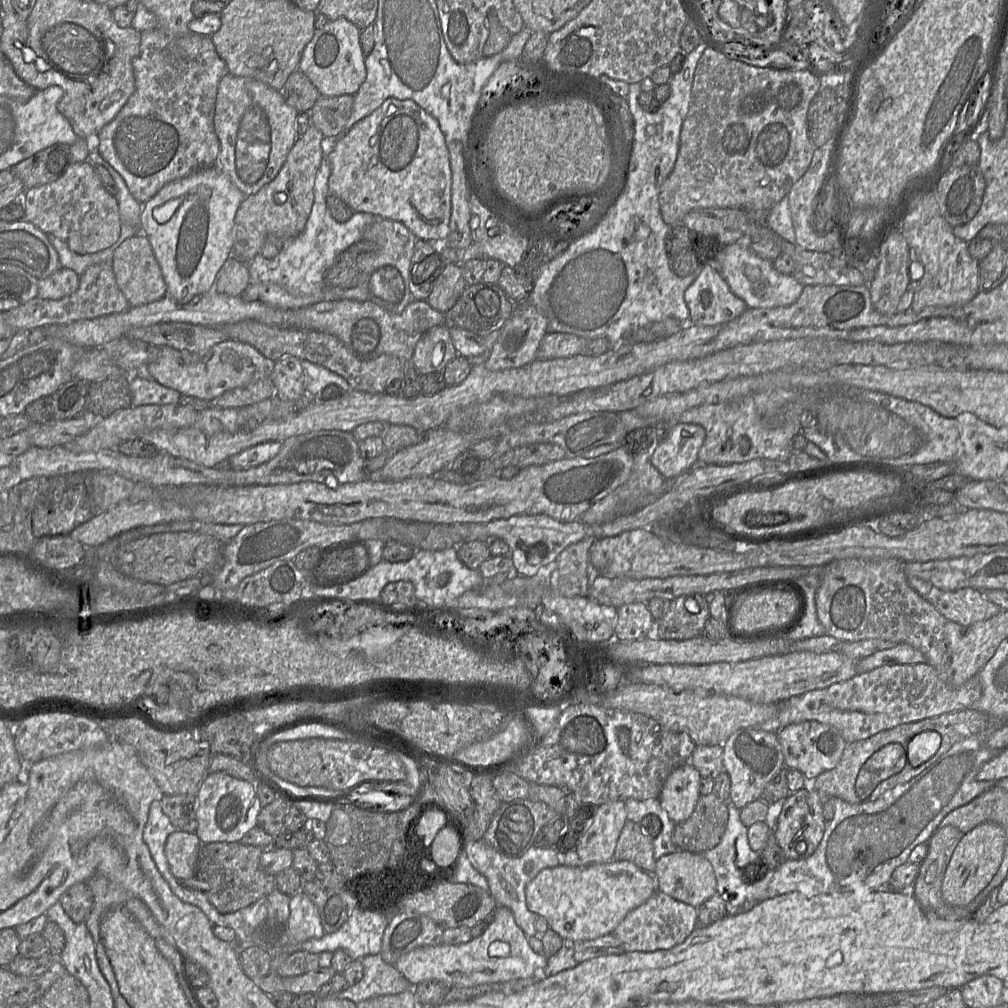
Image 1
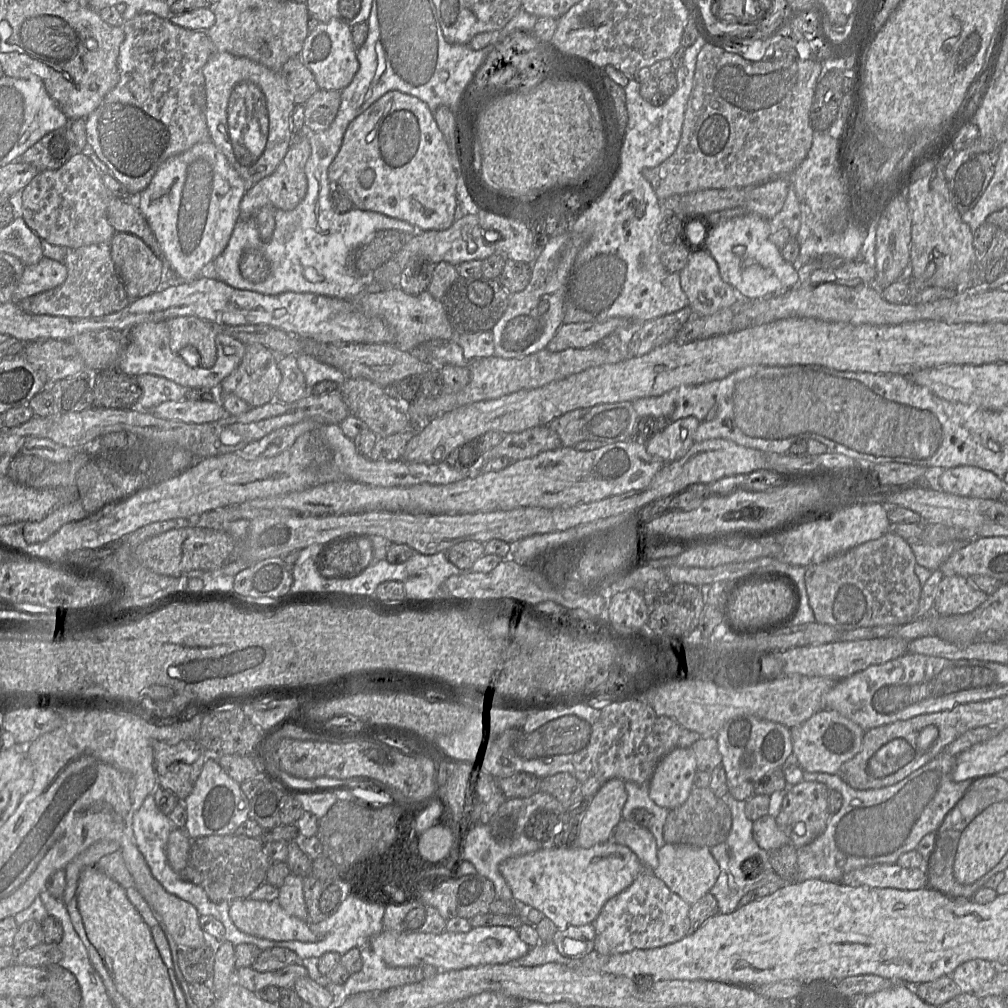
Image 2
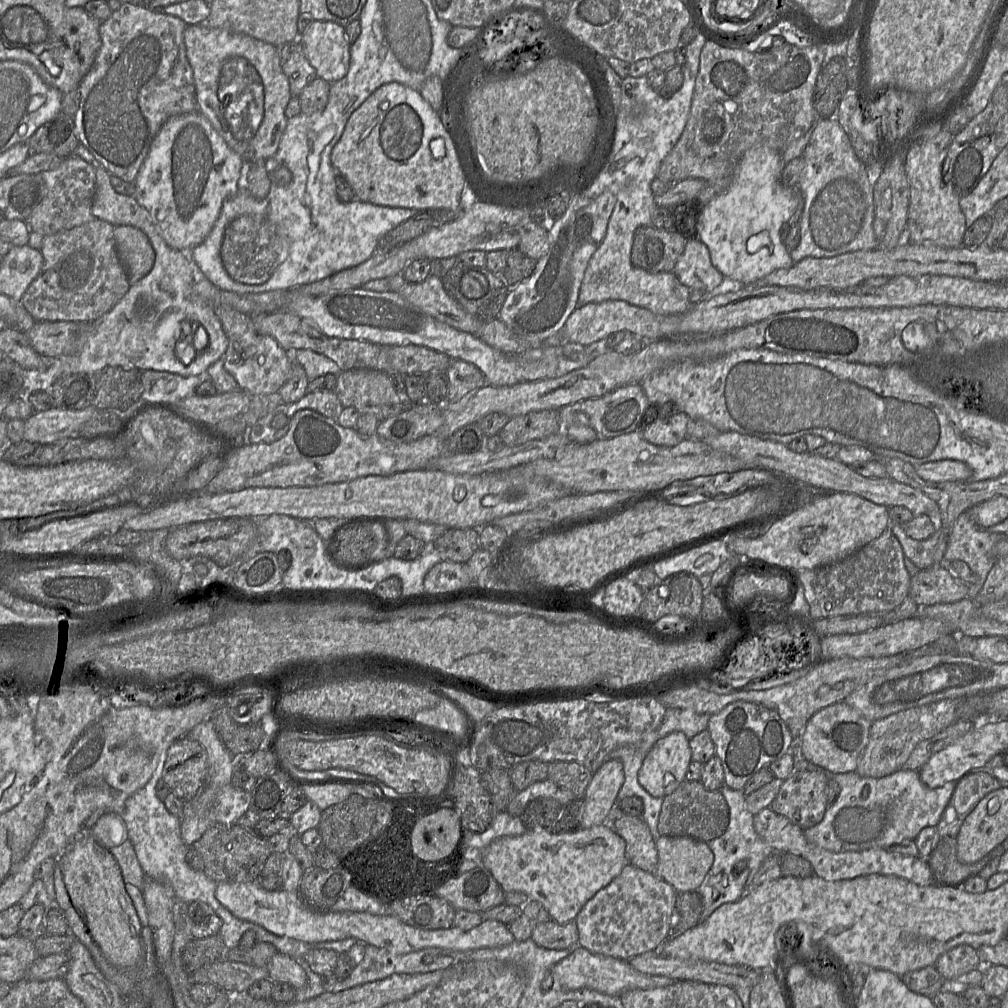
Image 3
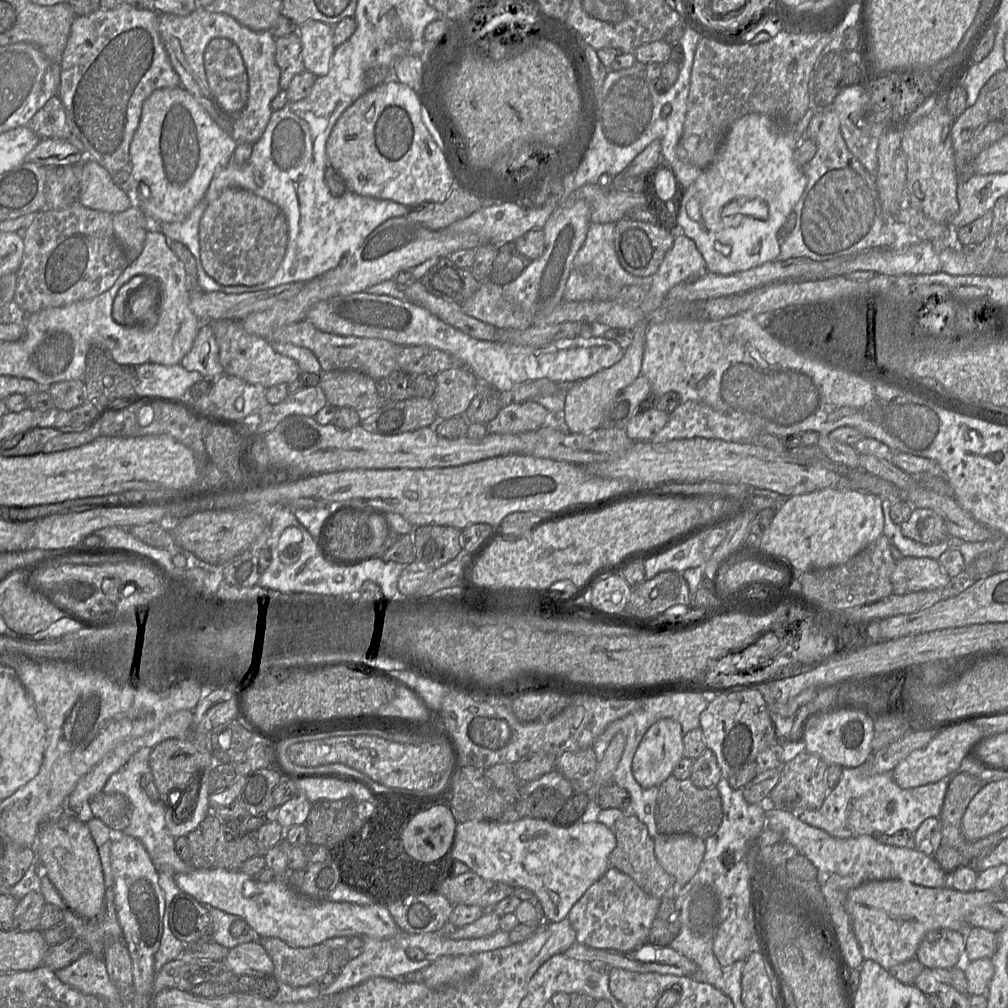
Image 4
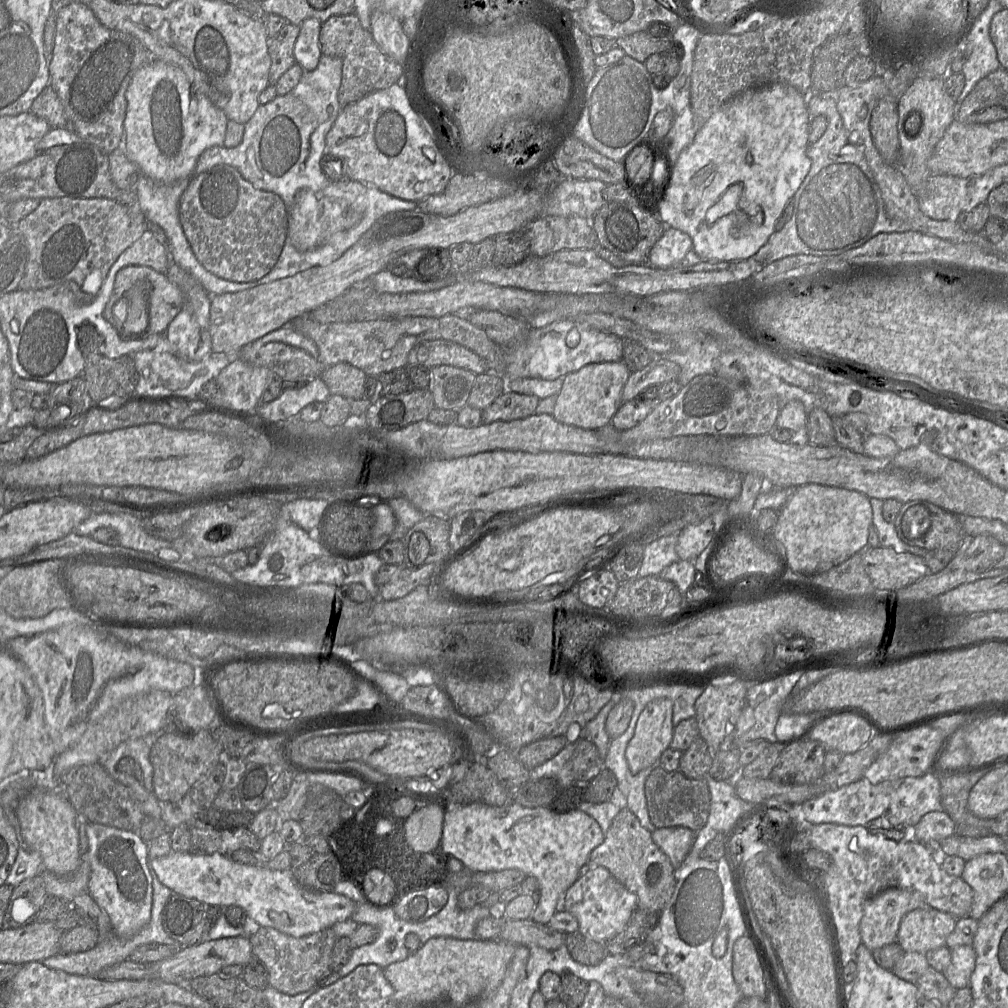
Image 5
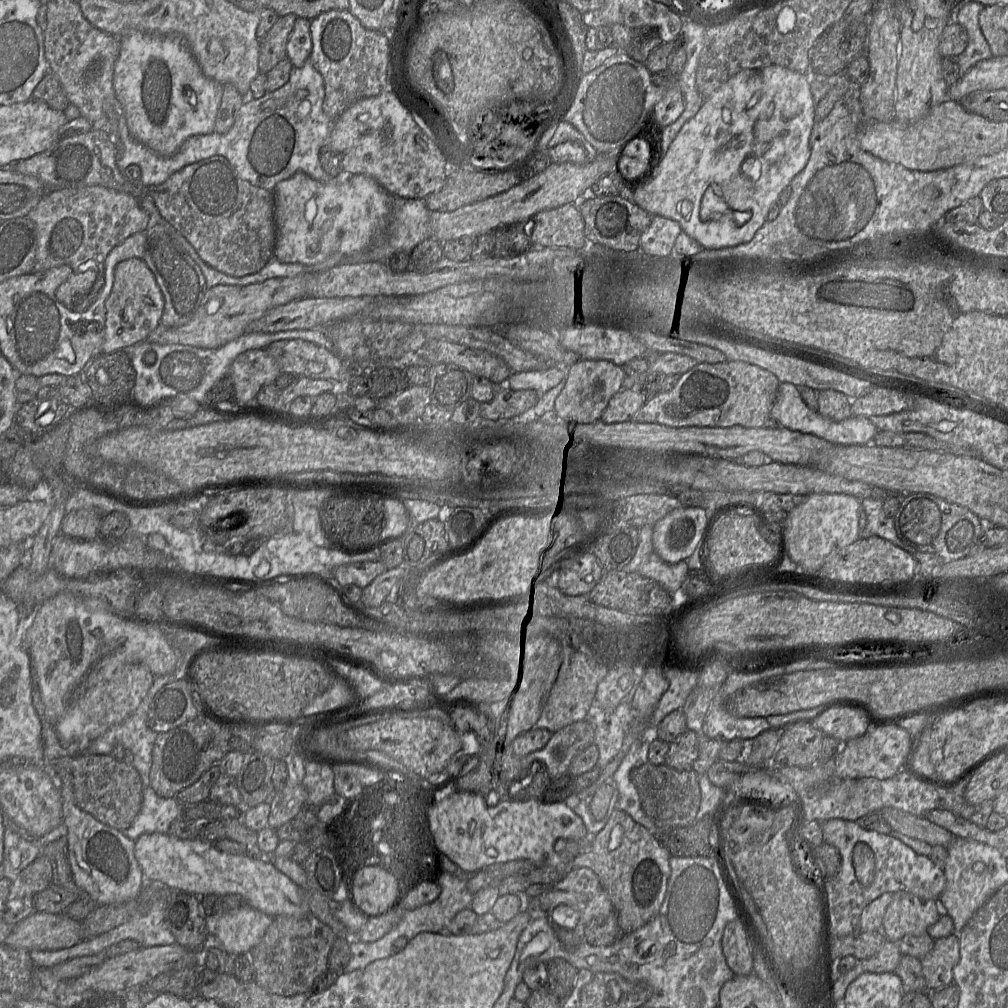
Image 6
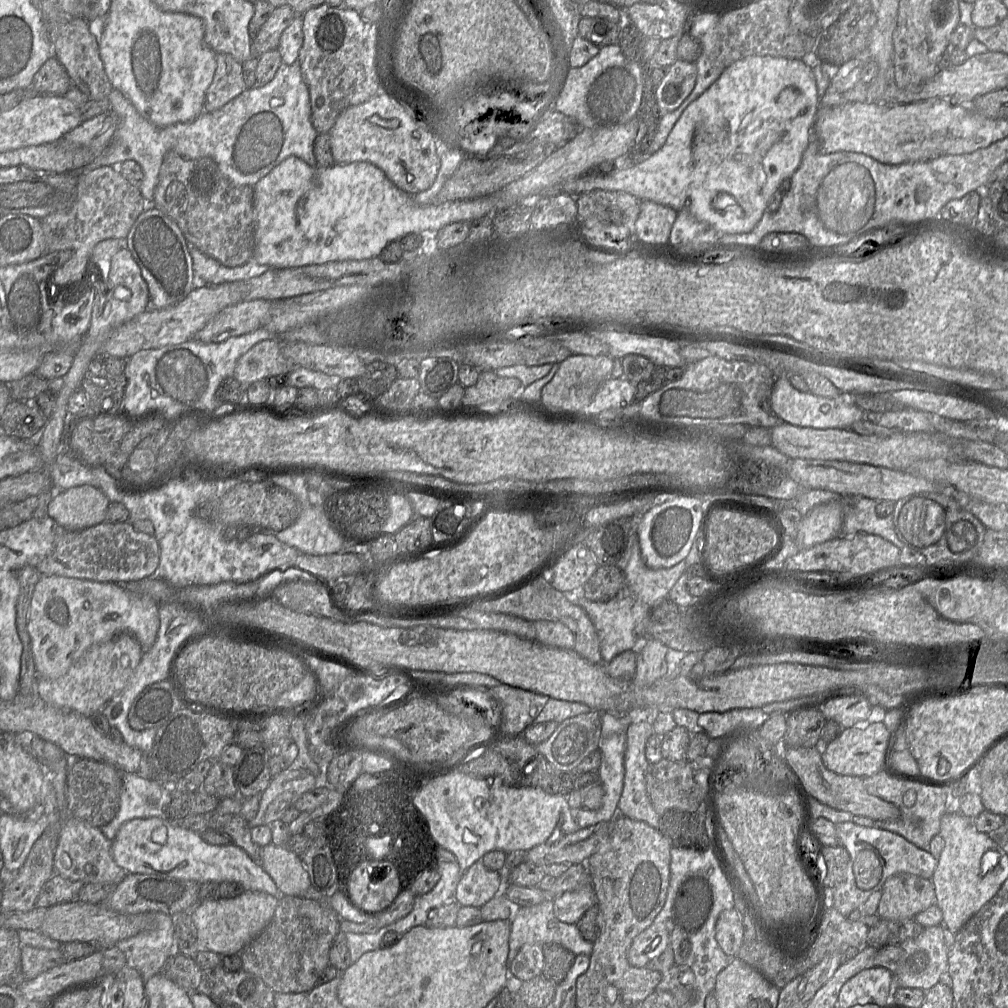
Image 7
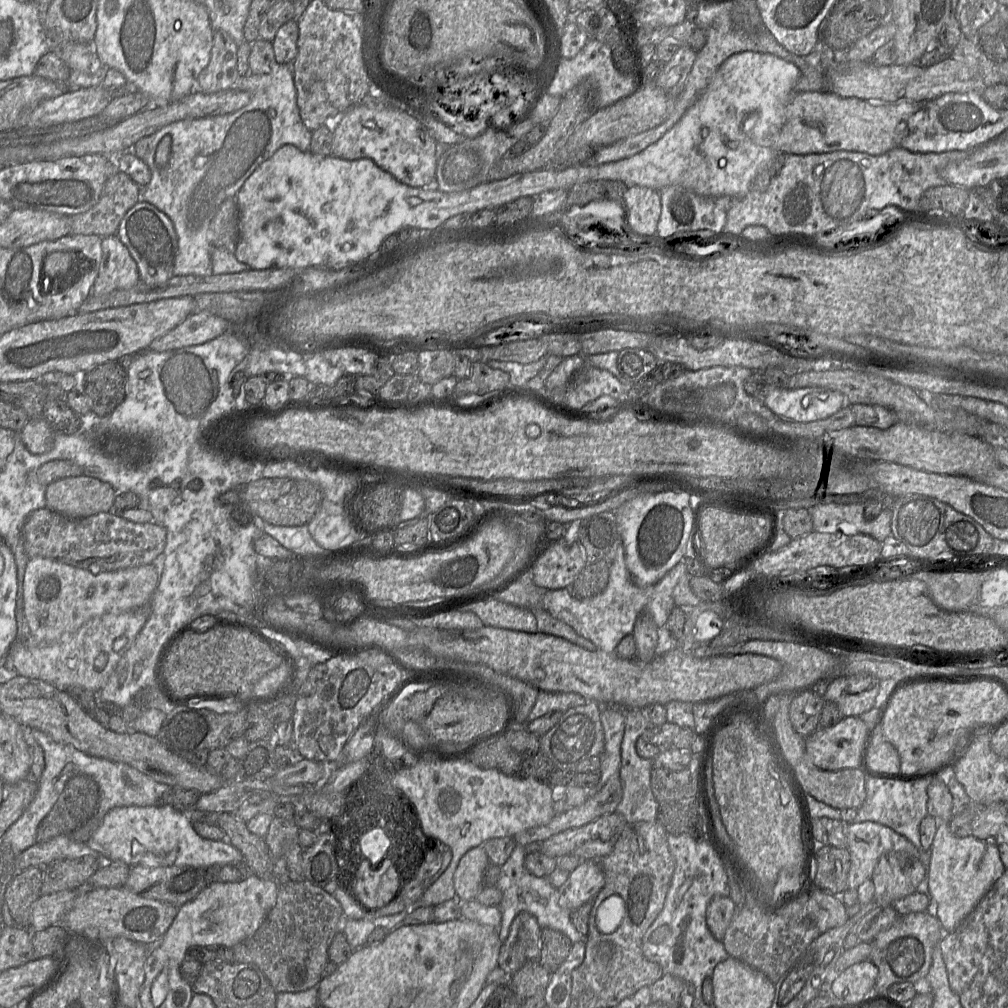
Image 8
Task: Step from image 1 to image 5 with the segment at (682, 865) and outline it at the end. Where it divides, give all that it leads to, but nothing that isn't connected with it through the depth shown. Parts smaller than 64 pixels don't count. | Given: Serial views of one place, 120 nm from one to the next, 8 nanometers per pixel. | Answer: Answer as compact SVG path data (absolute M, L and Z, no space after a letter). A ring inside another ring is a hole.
M682 827L656 828L655 831L651 833L651 837L660 850L667 855L674 869L682 865L695 842L695 832Z

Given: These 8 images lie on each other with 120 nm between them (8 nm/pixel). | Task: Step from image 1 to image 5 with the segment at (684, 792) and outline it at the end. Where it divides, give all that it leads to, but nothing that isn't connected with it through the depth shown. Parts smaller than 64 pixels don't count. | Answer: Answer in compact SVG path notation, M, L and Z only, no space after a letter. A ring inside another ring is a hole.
M670 699L651 701L642 710L625 752L631 773L656 766L661 754L670 748L674 729L672 715Z

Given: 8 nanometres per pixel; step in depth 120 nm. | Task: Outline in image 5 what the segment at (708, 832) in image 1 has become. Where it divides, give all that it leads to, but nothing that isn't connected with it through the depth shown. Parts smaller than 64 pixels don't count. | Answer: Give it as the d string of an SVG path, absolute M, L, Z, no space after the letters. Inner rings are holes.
M659 765L652 768L652 772L645 781L645 796L650 821L657 828L682 827L697 832L702 829L710 814L711 795L706 779L689 779L680 771L667 772Z

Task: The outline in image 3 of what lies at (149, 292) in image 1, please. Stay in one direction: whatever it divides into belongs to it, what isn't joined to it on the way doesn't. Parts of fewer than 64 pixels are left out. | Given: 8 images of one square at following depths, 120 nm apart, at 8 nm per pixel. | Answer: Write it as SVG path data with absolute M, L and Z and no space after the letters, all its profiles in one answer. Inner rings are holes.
M129 225L114 226L114 239L118 256L131 284L145 277L155 263L155 251L147 235Z

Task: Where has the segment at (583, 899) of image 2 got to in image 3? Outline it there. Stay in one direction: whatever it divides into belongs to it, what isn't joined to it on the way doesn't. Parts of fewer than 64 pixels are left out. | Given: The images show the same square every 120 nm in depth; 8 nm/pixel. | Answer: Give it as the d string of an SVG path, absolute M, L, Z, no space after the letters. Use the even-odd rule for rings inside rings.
M597 825L565 834L527 831L519 836L500 837L482 851L482 866L506 892L520 892L538 902L559 924L573 922L583 906L616 878L628 864L625 841L606 825Z

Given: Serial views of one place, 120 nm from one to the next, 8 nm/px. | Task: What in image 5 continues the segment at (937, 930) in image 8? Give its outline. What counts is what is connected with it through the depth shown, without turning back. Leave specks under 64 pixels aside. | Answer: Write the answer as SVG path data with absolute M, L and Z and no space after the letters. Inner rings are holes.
M960 945L951 949L951 963L943 975L957 990L970 988L970 979L975 965L976 953L973 947Z

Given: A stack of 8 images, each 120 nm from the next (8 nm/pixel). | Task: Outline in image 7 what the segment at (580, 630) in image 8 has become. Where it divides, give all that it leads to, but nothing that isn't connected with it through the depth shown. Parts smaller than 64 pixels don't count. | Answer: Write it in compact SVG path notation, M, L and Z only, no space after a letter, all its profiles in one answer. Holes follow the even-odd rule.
M634 530L630 531L630 557L626 568L624 569L625 586L618 594L607 602L594 602L587 600L582 595L582 587L575 594L565 594L569 596L569 601L581 607L588 615L599 637L600 654L604 663L609 663L618 654L630 650L636 642L645 642L648 638L647 633L648 620L651 609L655 604L668 598L668 594L672 587L676 584L681 575L687 570L687 565L684 561L680 561L670 568L652 569L649 568L643 561L638 536Z

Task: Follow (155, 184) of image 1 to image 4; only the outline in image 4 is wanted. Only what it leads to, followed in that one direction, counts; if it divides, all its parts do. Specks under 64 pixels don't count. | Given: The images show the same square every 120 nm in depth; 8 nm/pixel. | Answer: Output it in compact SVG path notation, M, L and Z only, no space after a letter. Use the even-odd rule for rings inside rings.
M126 3L112 10L99 9L77 16L60 59L57 97L62 102L71 133L84 147L84 159L91 159L108 172L128 170L130 145L138 128L143 102L156 90L181 86L161 40L159 14L154 9L136 9Z

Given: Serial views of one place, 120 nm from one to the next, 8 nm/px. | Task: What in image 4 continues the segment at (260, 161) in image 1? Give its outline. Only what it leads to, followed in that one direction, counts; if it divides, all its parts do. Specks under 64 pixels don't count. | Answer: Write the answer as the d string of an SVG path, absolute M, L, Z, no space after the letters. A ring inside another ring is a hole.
M198 7L186 16L159 14L158 30L181 86L213 121L238 143L253 145L263 135L272 114L271 101L280 91L280 70L275 62L275 38L270 31L253 31L233 17Z

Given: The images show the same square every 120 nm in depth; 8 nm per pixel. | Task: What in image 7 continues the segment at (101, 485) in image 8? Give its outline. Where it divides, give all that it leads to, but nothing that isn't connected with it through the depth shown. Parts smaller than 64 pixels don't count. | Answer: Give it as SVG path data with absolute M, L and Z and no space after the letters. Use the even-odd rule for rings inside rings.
M76 486L55 495L48 505L48 515L59 525L80 531L106 521L110 500L99 489Z

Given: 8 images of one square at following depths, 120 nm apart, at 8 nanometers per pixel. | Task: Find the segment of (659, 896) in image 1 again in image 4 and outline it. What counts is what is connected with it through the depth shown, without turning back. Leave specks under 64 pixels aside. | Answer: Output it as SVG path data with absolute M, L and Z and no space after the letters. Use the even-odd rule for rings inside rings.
M614 867L572 906L568 919L576 932L576 942L596 949L633 952L644 945L661 900L645 893L628 875Z

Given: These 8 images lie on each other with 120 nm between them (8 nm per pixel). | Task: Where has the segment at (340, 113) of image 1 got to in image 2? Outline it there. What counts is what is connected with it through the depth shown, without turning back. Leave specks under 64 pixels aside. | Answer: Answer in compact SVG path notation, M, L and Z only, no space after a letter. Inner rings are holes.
M318 89L304 104L306 131L325 131L333 123L341 103L341 91Z

